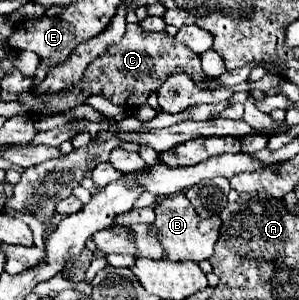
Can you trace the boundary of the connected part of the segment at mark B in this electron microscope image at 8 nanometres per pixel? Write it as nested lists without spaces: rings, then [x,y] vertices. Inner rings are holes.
[[[184,193],[174,197],[156,197],[154,213],[156,213],[154,219],[156,239],[162,243],[170,261],[202,261],[214,253],[214,245],[218,241],[222,225],[218,215],[212,215],[208,219],[200,217]]]

